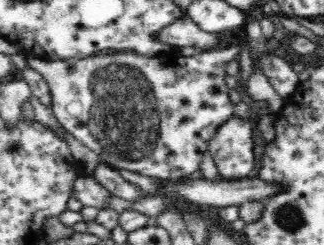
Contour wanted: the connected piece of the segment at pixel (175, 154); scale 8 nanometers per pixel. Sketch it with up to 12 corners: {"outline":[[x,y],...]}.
{"outline":[[238,45],[26,55],[61,125],[117,170],[198,169]]}

